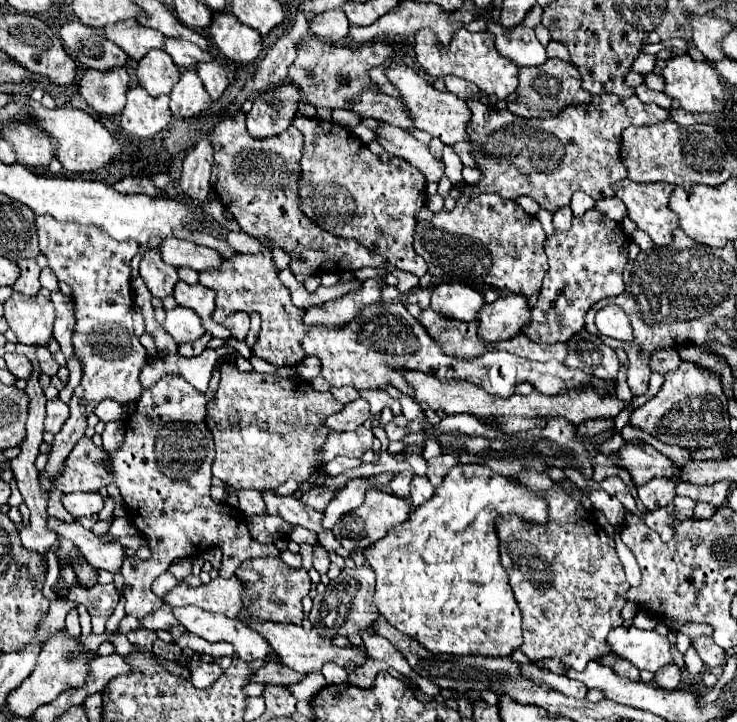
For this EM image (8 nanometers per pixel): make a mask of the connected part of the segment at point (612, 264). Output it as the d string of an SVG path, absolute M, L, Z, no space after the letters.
M595 207L581 217L573 217L569 231L547 237L549 271L543 279L537 305L531 311L529 323L521 327L533 343L567 343L575 333L585 329L585 313L601 299L623 293L623 267L627 263L627 249L631 237L623 227L597 211Z

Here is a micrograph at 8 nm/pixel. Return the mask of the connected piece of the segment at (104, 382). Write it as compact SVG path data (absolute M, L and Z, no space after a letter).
M49 215L35 217L39 235L39 249L47 255L49 267L57 273L59 281L73 289L75 303L75 331L73 347L83 363L83 379L75 387L69 401L71 415L63 429L51 443L45 469L39 473L43 493L55 489L55 479L63 473L63 463L81 437L85 437L87 415L105 399L113 397L121 405L135 403L141 397L139 373L147 365L147 349L139 343L131 323L131 259L139 251L135 241L115 241L97 225L81 225L77 221L57 221Z

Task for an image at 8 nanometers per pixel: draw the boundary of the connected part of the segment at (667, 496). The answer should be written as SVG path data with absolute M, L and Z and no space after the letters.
M665 477L651 479L647 485L639 487L639 499L649 511L665 507L675 499L675 481Z

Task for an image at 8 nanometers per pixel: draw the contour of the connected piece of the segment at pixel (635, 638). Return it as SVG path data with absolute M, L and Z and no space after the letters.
M637 627L613 629L607 637L613 653L629 659L637 669L659 671L673 663L671 643L657 631L643 631Z

